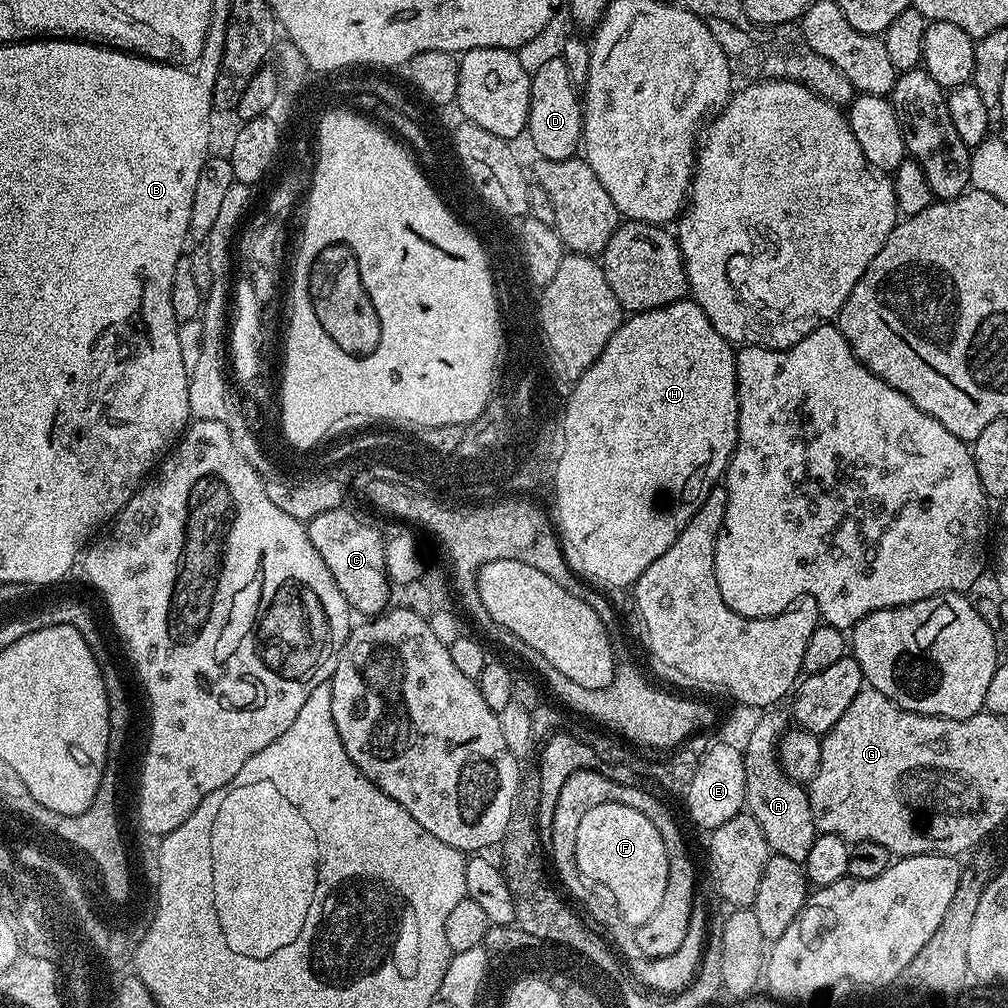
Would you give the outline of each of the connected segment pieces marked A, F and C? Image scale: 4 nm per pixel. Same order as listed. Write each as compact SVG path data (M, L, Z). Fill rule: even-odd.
M770 713L761 715L742 748L746 772L745 805L749 815L762 826L763 837L766 838L769 849L775 855L785 856L796 864L803 865L816 836L815 824L809 810L807 791L780 769L775 751L784 726L778 715Z
M599 804L594 806L594 810L586 810L586 814L582 814L582 822L578 822L574 859L585 881L593 880L594 883L601 884L612 895L611 903L615 911L620 913L620 919L625 925L646 923L650 914L654 914L654 910L658 908L665 889L668 859L662 834L654 830L654 822L650 822L646 814L638 814L638 810L628 804Z
M341 506L334 510L326 510L307 521L306 531L314 550L326 562L326 570L330 572L338 590L344 596L345 603L353 613L361 612L361 617L375 618L389 607L388 588L390 581L388 572L384 568L384 541L383 535L379 536L364 520L359 520L352 512L347 512L347 507Z

